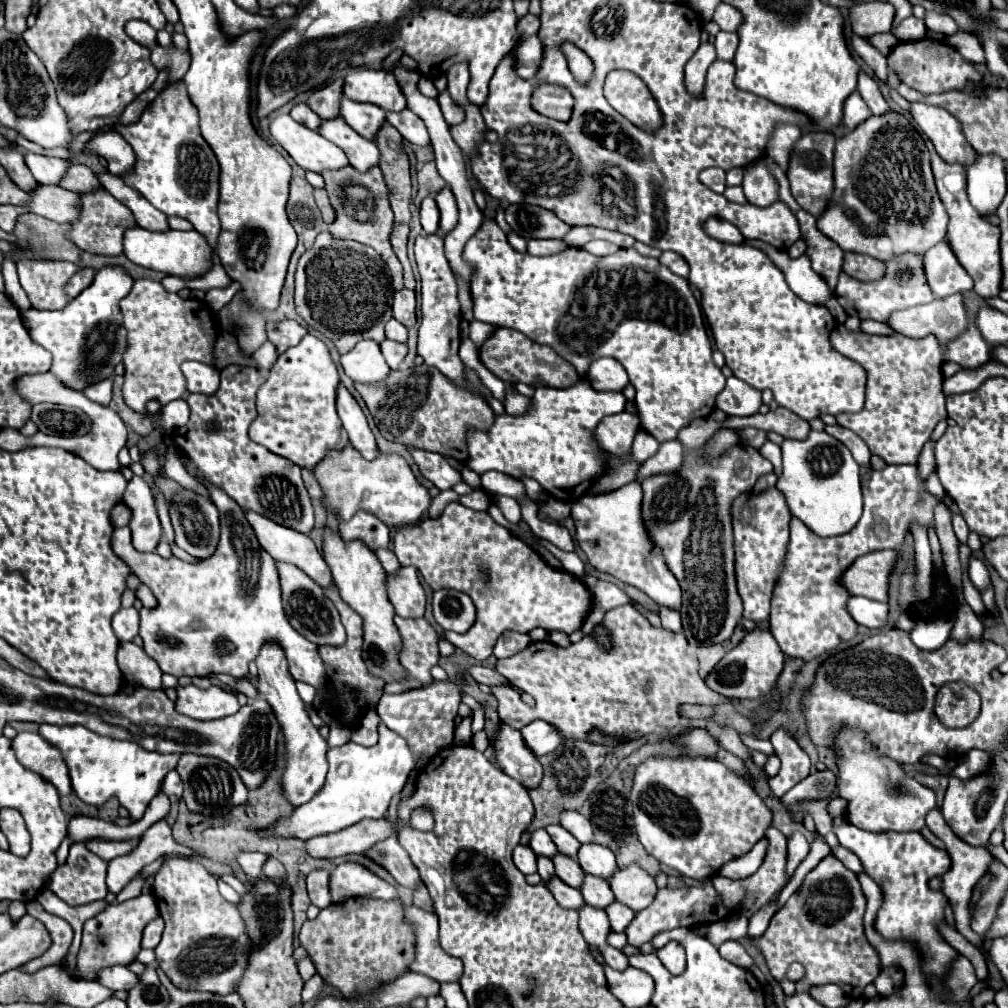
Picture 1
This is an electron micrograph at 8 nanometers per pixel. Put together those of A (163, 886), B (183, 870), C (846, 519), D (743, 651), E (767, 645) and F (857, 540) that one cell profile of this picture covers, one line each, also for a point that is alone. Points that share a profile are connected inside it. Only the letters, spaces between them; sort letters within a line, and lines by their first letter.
A B
C
D E
F

